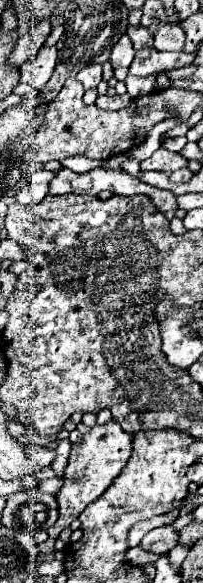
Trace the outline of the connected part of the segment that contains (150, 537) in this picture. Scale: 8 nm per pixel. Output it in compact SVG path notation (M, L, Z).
M165 525L165 527L157 527L149 531L143 537L141 547L145 551L161 555L161 553L169 553L177 543L179 543L179 529L175 529L173 525Z

